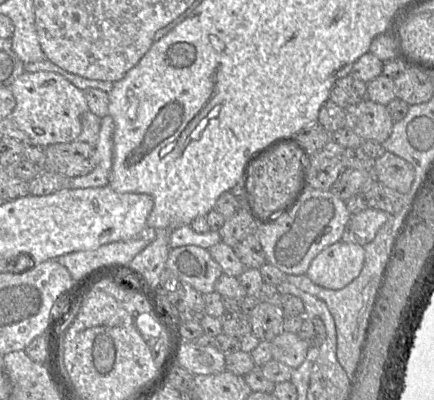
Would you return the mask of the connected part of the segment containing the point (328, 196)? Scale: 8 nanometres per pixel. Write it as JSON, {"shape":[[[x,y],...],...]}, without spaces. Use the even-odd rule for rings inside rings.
{"shape":[[[309,186],[284,220],[271,225],[255,225],[254,233],[265,252],[267,263],[277,267],[286,275],[304,275],[312,260],[323,249],[342,240],[350,217],[346,201],[331,190],[320,190]]]}

